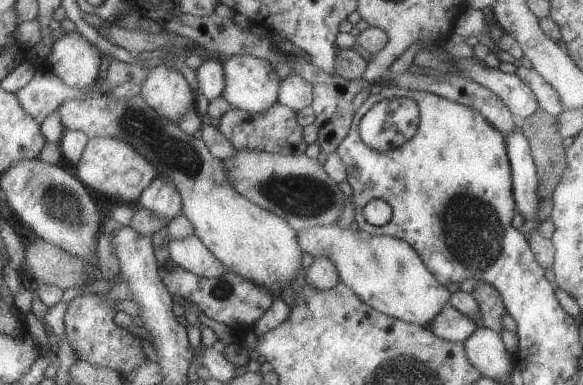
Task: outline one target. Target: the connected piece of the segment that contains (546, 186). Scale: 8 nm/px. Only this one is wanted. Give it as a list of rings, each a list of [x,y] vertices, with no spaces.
[[[536,109],[530,116],[518,121],[519,129],[529,144],[529,151],[536,167],[538,179],[538,222],[550,217],[553,205],[553,188],[561,177],[565,167],[565,150],[562,148],[563,138],[558,134],[555,128],[555,115],[548,114],[542,109]]]

